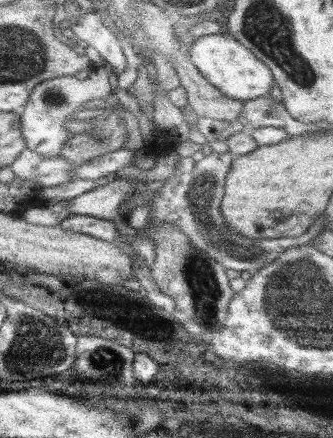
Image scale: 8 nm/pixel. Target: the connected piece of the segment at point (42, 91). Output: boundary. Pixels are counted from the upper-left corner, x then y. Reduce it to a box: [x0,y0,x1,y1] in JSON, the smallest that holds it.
[18,67,111,158]

